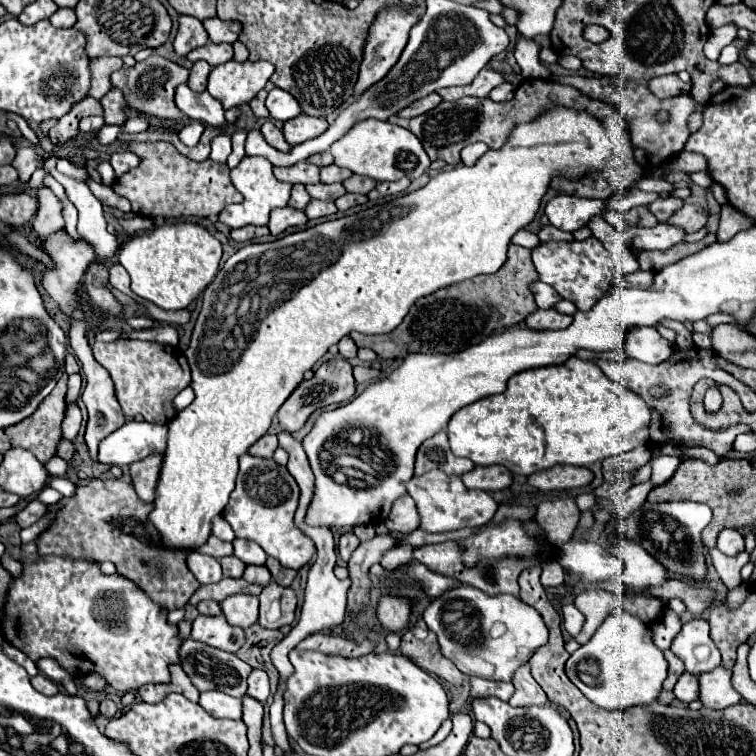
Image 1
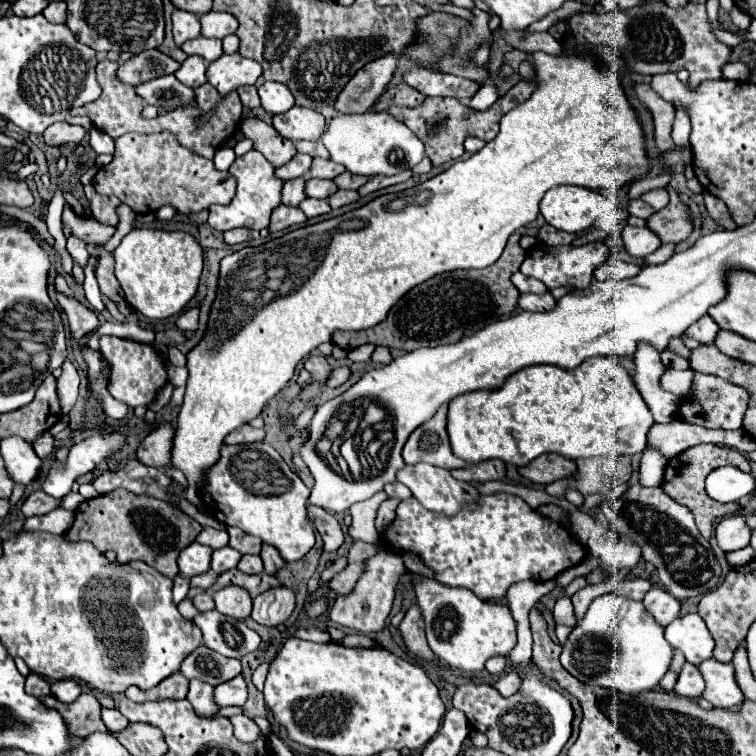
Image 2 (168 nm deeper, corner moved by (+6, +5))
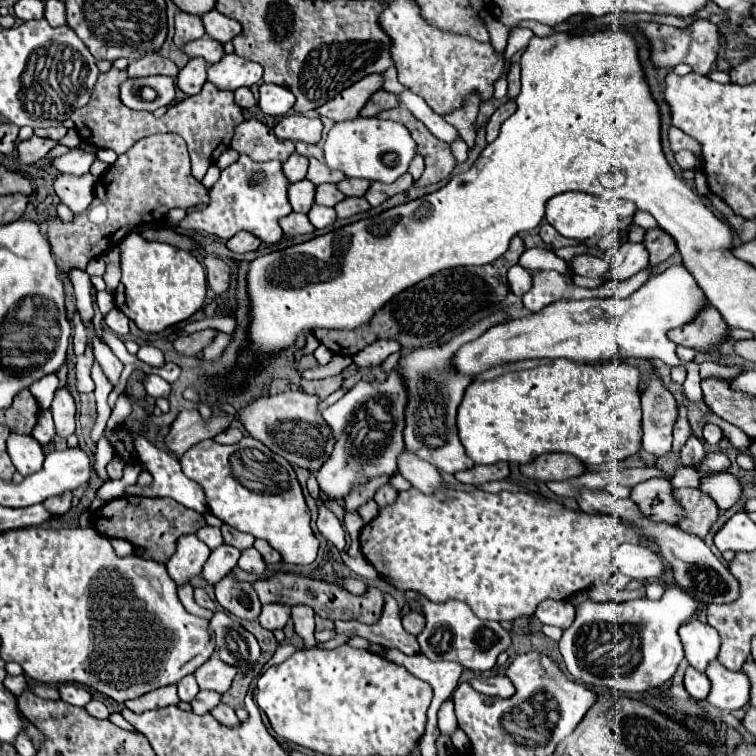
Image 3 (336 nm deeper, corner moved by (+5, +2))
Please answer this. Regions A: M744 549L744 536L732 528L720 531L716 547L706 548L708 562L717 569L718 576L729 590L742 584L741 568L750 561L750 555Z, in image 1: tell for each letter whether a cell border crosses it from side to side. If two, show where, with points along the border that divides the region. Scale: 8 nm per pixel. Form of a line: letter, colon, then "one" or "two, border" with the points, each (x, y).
A: two, border (715, 548), (729, 556), (743, 550)

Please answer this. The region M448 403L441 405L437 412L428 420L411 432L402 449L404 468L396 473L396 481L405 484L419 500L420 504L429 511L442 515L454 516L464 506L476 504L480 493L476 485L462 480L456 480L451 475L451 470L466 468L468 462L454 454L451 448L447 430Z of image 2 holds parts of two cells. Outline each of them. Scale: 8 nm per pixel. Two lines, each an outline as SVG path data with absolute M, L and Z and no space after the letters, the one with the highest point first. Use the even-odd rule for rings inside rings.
M448 403L441 405L437 412L411 432L402 449L406 464L427 463L445 470L466 468L468 462L454 454L447 430Z
M427 463L406 464L397 471L396 481L405 484L411 490L412 496L415 496L427 510L447 516L456 515L464 506L476 504L477 497L480 496L476 485L456 480L449 470Z

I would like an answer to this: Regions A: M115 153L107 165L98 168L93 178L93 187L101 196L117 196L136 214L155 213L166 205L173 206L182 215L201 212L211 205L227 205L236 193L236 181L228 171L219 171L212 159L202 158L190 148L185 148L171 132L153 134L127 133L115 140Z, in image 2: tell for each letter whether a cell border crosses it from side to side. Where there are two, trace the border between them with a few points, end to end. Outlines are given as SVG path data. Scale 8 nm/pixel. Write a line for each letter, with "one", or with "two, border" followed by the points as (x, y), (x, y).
A: one

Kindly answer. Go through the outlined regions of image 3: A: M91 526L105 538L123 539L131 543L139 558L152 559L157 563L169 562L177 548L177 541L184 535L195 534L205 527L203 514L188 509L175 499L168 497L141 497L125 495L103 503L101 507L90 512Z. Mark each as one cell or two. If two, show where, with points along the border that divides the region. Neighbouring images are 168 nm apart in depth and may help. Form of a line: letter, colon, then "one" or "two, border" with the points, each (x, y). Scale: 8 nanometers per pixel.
A: one

